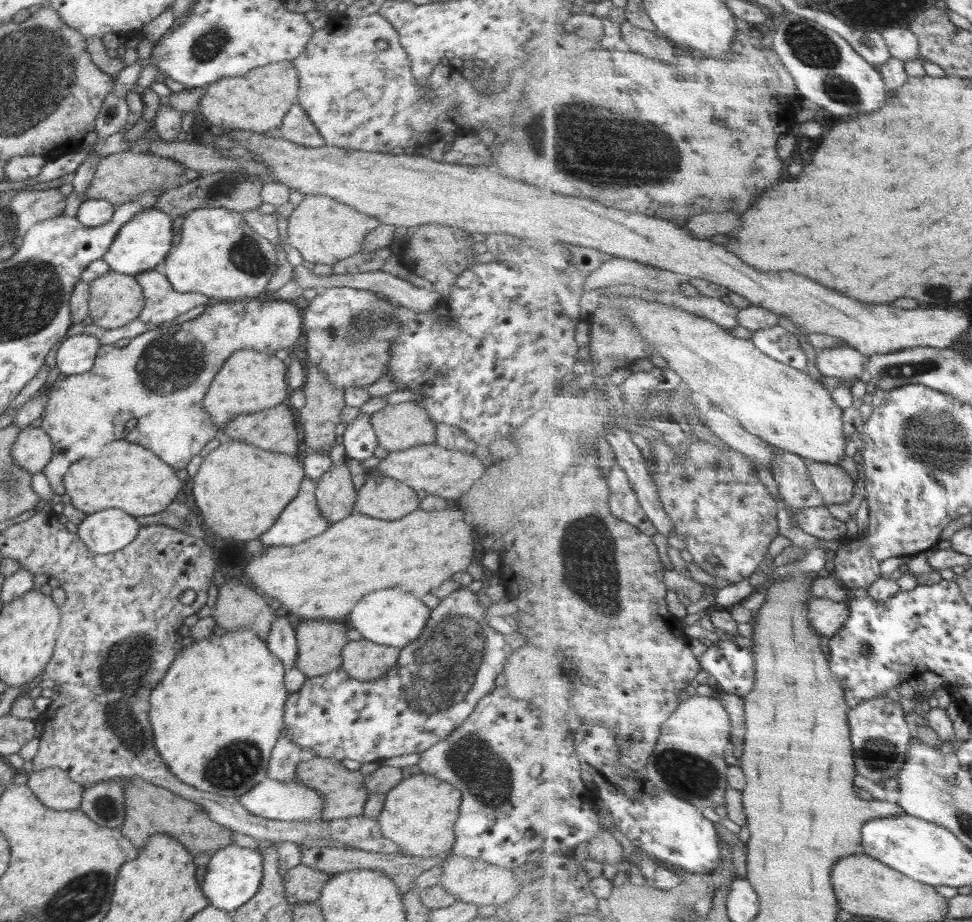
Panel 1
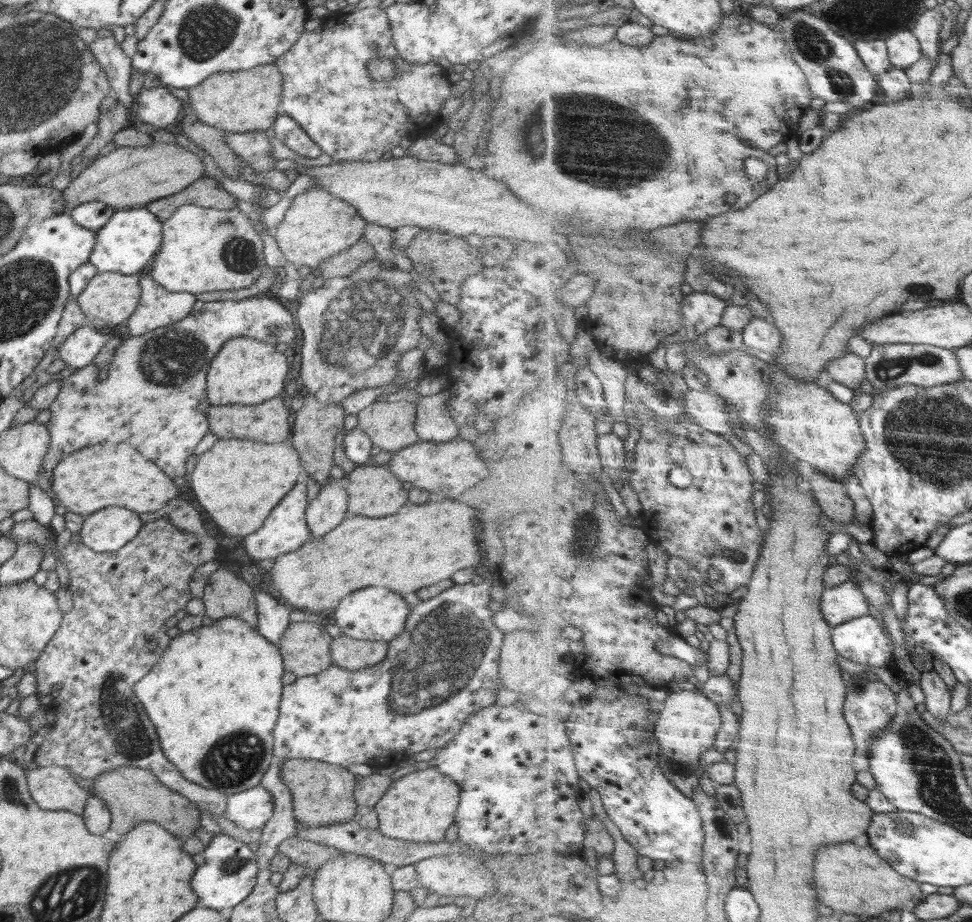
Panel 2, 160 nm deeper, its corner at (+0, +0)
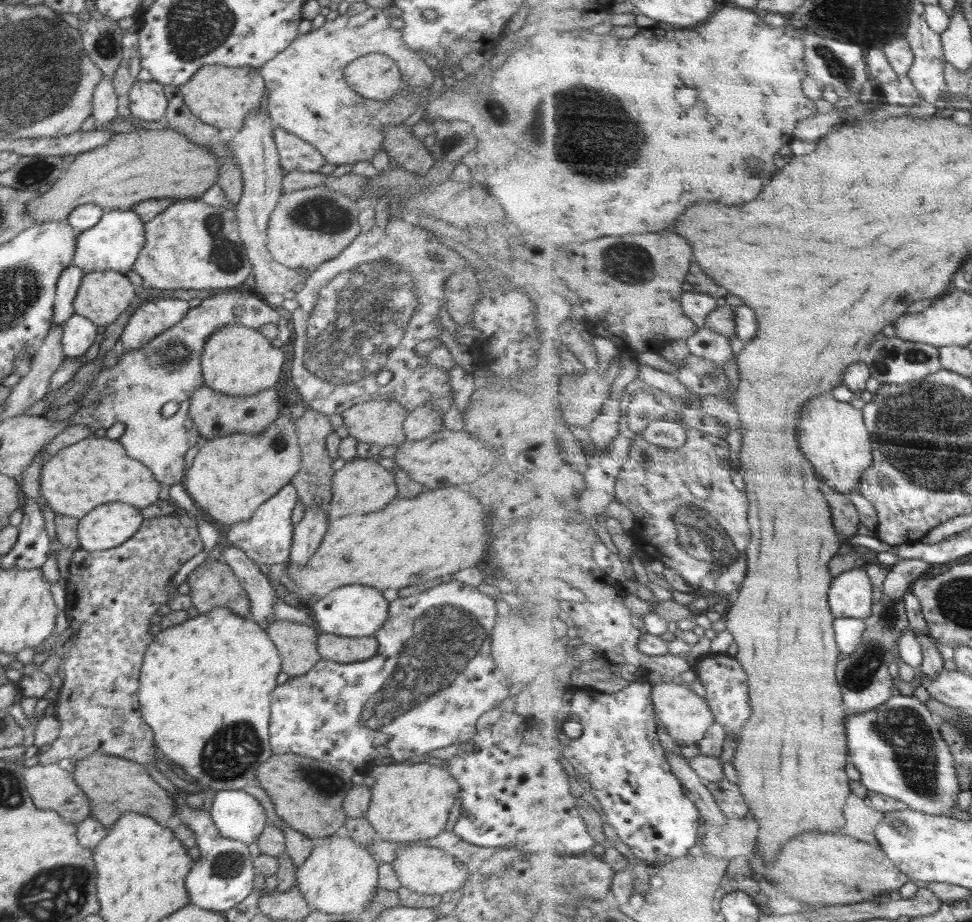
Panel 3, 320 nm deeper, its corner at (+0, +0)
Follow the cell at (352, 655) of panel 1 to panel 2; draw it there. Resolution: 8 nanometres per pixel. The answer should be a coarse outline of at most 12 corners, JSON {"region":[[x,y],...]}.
{"region":[[341,635],[331,661],[360,670],[385,659],[388,643]]}

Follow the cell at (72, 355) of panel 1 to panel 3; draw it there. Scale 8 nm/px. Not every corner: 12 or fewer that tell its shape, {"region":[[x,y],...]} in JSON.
{"region":[[76,313],[63,324],[65,357],[78,358],[94,344],[96,328]]}

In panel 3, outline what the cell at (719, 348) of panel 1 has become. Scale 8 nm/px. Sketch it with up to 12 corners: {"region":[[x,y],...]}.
{"region":[[827,393],[798,440],[817,474],[854,492],[873,465],[864,411]]}

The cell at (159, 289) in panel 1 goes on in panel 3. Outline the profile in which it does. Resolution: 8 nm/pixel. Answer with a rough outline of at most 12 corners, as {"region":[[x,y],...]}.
{"region":[[161,292],[124,325],[125,350],[178,324],[188,301]]}

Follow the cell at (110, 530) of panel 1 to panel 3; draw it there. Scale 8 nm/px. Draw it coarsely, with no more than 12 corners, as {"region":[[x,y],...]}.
{"region":[[122,502],[96,506],[79,519],[79,548],[120,546],[143,519]]}

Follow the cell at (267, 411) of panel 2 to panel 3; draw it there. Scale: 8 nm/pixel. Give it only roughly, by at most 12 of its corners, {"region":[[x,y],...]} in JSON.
{"region":[[204,385],[187,416],[208,440],[262,434],[278,418],[274,389],[224,396]]}

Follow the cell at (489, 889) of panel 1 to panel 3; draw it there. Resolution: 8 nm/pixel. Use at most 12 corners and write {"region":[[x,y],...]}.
{"region":[[412,843],[392,869],[417,894],[464,887],[468,867],[438,848]]}

